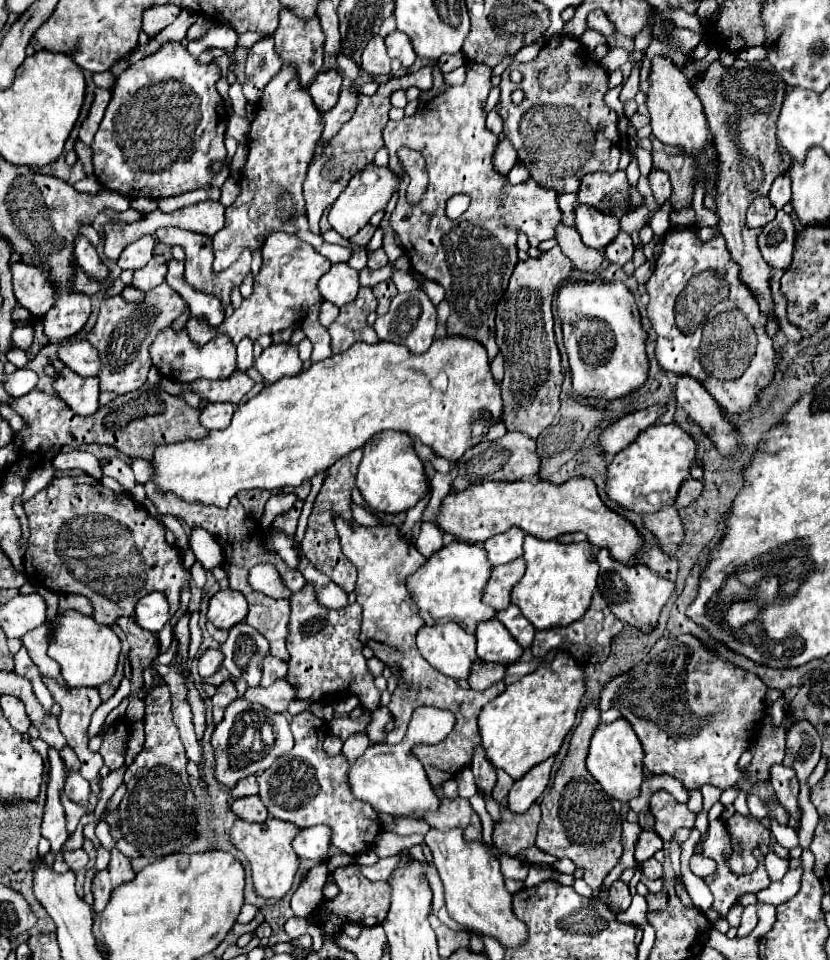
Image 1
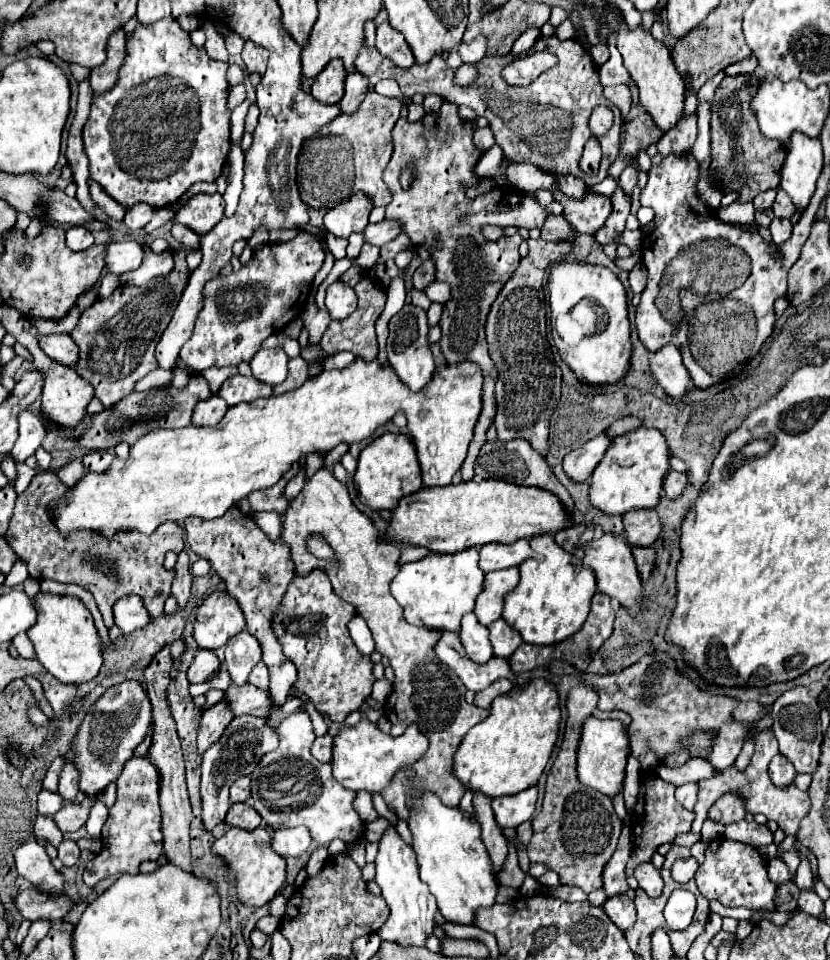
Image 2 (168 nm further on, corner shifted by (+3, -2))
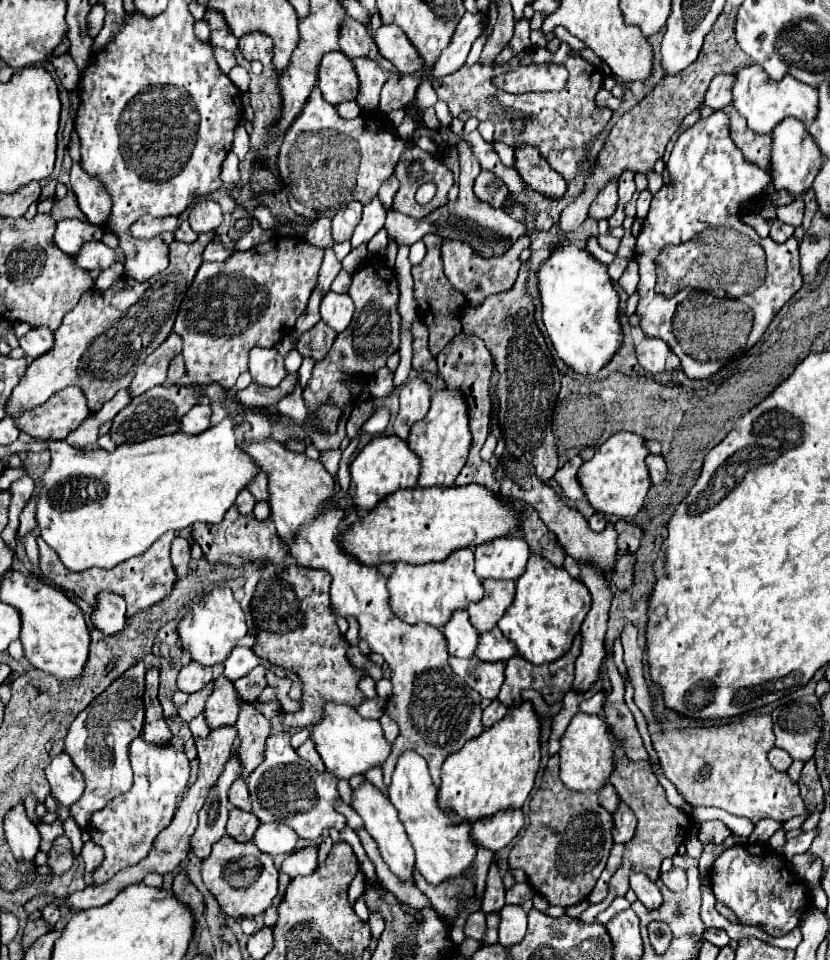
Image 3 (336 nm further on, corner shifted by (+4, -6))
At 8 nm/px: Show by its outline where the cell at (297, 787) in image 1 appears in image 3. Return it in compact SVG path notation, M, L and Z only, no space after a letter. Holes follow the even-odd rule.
M287 731L267 739L263 763L255 769L255 773L251 773L251 777L247 777L247 787L253 803L253 815L261 823L279 821L291 825L301 839L319 841L323 829L341 831L347 825L345 815L335 811L335 803L339 801L337 779L327 771L317 773L309 761L301 759L291 747L291 733ZM291 801L297 805L291 805Z

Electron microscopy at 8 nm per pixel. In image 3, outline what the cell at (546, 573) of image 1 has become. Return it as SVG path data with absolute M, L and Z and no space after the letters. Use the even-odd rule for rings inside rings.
M531 555L525 573L517 579L515 599L499 619L499 629L515 643L517 653L527 661L535 665L551 663L569 651L589 607L591 595L581 581L573 579L565 569L551 565L551 561Z

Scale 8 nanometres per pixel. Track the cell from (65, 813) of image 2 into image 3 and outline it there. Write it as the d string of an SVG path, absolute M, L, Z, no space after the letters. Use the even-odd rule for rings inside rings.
M55 821L55 823L41 823L39 827L39 833L41 833L41 851L49 851L53 841L63 835L63 823L61 821Z

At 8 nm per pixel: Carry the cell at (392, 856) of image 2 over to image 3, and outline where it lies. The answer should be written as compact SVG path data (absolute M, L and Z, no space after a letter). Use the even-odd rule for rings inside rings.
M371 783L361 785L359 789L353 791L353 809L361 815L365 829L369 831L369 835L375 839L383 861L387 863L387 867L391 869L391 873L399 879L399 881L413 881L413 873L415 873L415 853L411 849L411 841L407 841L407 833L397 817L397 811L393 809L391 801L387 797L383 797L383 793L379 789L375 789Z

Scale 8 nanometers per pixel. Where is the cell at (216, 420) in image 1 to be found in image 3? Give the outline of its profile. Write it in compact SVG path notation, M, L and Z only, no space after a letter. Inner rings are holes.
M199 403L195 405L183 419L181 419L181 431L185 433L201 433L205 429L209 429L211 425L211 405L209 403Z

